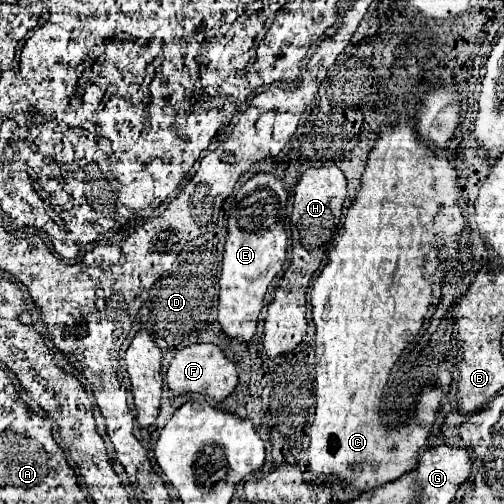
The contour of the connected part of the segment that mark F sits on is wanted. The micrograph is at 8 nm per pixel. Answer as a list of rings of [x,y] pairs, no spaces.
[[[198,342],[174,354],[170,368],[166,372],[166,382],[174,396],[184,394],[184,392],[204,392],[216,402],[222,402],[234,390],[238,382],[238,374],[236,374],[236,364],[224,354],[220,346],[210,344],[210,342]]]

